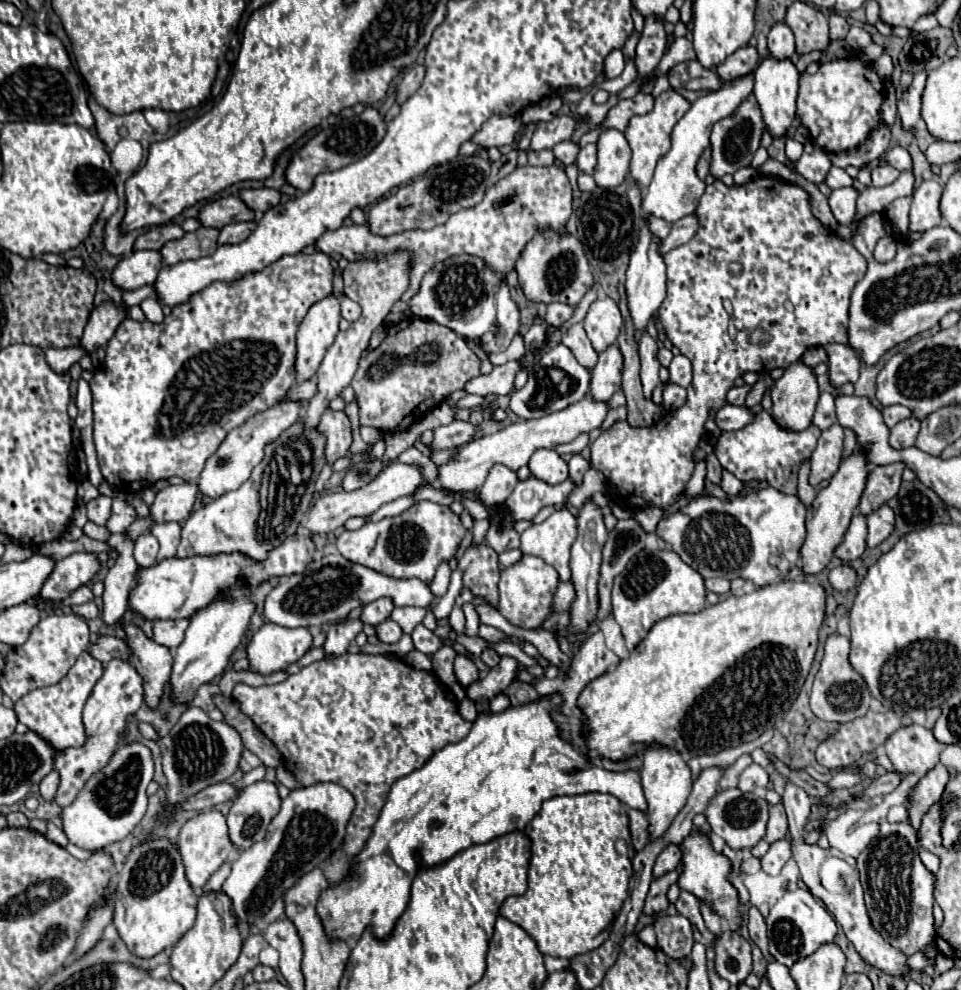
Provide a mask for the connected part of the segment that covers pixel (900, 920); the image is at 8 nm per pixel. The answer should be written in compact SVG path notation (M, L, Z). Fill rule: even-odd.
M880 822L880 834L874 838L856 858L858 870L860 870L860 882L864 886L864 902L868 908L868 916L872 920L872 926L876 926L876 932L896 950L904 950L904 954L916 954L920 952L934 936L934 918L932 918L932 906L934 906L934 874L922 864L918 854L918 840L916 832L910 826L910 822Z

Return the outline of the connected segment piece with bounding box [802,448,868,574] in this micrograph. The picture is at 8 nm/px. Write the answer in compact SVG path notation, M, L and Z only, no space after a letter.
M858 448L854 454L850 454L848 458L844 458L840 462L838 472L830 478L830 484L822 490L818 490L816 500L808 506L808 514L806 514L806 540L802 546L802 570L806 574L816 574L820 570L826 568L826 564L830 562L830 558L834 556L834 548L842 542L844 532L850 526L850 518L854 516L864 484L866 484L866 476L868 476L868 460L862 448Z

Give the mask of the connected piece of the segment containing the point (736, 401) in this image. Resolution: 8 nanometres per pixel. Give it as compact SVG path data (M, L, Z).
M748 384L742 386L742 388L736 388L736 386L734 386L734 388L728 390L728 394L726 394L726 402L728 402L728 404L734 404L734 406L742 406L744 400L746 400L748 390L750 390Z

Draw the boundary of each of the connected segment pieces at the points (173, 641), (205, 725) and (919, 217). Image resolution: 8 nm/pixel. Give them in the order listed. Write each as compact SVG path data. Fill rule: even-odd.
M154 620L152 632L154 632L154 642L176 648L184 640L184 632L188 628L188 620Z
M190 706L166 736L156 736L156 730L146 722L138 722L138 730L146 740L158 742L162 750L162 766L168 778L164 802L166 814L172 812L172 804L188 800L192 794L204 790L210 784L226 780L238 770L240 754L244 748L240 734L226 722L214 722L204 710L196 706Z
M936 180L922 182L912 194L912 210L910 210L910 230L926 232L942 222L940 214L940 196L942 186Z

